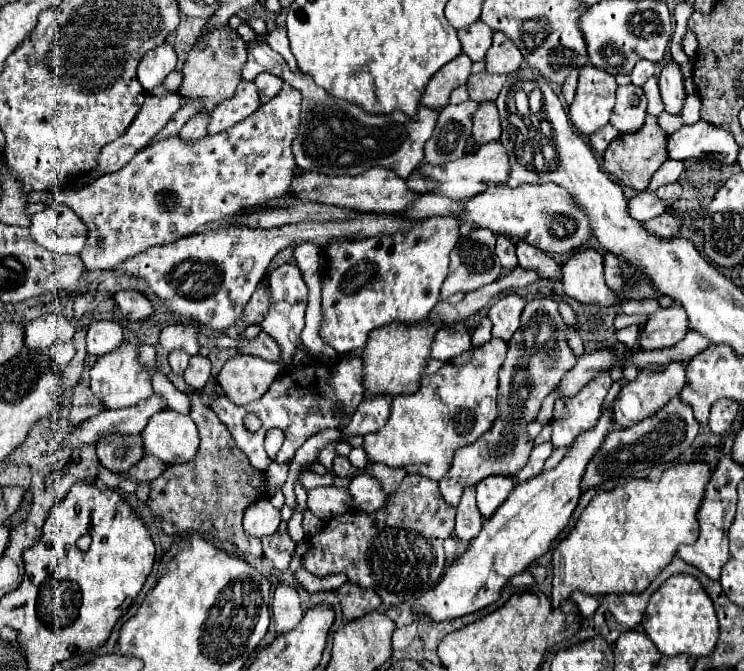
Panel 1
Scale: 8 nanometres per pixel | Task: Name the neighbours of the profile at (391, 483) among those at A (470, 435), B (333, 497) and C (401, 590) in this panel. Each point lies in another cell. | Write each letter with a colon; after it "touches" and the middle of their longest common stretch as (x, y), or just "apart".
A: touches (389, 466)
B: apart
C: touches (398, 487)

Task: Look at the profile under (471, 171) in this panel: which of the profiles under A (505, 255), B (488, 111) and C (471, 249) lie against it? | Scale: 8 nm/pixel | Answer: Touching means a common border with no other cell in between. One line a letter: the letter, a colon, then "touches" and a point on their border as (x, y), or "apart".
A: apart
B: touches (489, 142)
C: apart

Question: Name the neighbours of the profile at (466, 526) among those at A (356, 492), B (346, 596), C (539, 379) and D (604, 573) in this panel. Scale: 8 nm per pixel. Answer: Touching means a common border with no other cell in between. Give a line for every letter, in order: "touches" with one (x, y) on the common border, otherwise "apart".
A: apart
B: apart
C: touches (462, 493)
D: apart

